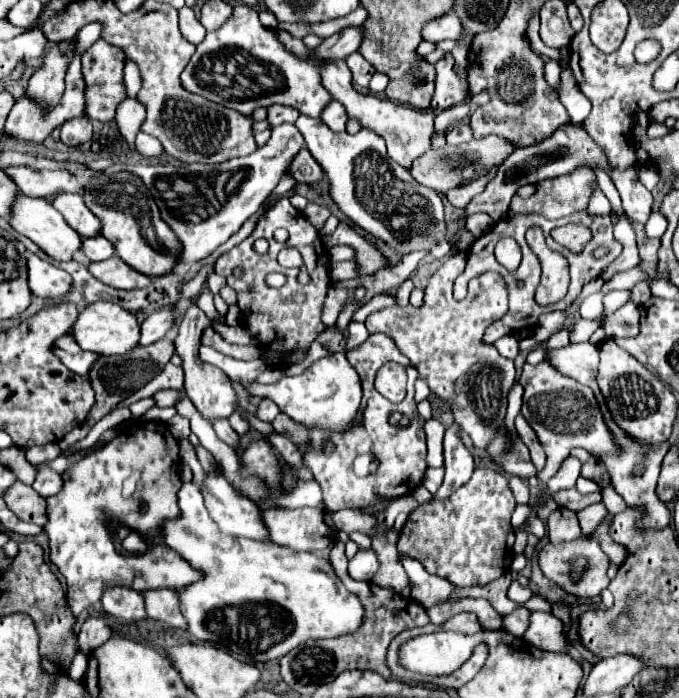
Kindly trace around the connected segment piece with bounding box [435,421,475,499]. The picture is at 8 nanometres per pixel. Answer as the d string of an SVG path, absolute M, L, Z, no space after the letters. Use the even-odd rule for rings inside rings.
M455 421L445 431L445 443L443 443L443 449L445 449L445 479L443 479L443 485L439 487L439 491L435 493L437 499L439 497L443 499L443 497L449 497L451 493L455 493L465 481L469 481L469 477L473 475L473 469L475 469L473 457L467 451L465 443L461 441L459 431L461 431L461 427Z

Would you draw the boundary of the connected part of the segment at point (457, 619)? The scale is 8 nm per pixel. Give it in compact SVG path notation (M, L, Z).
M463 612L449 619L445 625L435 627L435 629L445 629L445 631L459 631L465 634L473 634L482 629L477 617L473 613Z

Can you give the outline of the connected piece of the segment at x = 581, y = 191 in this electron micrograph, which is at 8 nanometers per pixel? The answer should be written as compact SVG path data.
M585 165L577 167L569 175L541 181L541 183L537 183L537 191L528 199L522 199L517 196L512 198L508 215L515 217L517 215L535 213L537 215L545 215L547 219L559 219L559 217L565 217L565 215L569 215L573 211L585 209L587 203L589 203L589 197L591 197L591 187L589 187L591 181L595 181L595 173L591 169L587 169Z

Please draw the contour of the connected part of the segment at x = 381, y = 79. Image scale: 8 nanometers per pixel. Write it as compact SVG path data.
M375 71L373 77L371 77L371 81L369 81L369 89L371 89L373 93L383 93L385 87L387 87L387 75Z

